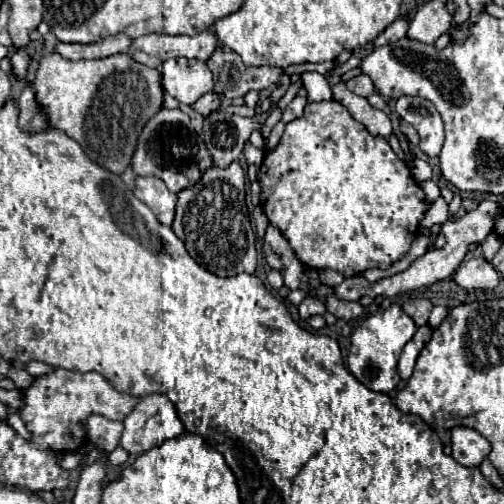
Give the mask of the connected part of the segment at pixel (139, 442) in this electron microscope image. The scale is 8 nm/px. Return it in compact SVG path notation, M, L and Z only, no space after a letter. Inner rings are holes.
M146 395L134 407L134 411L124 419L124 433L120 445L132 453L140 455L160 441L176 439L184 433L184 425L178 419L176 407L164 395Z

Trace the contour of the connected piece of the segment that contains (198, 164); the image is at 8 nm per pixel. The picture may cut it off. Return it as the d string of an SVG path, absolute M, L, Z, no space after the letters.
M160 109L138 137L138 147L132 157L132 169L136 175L160 177L172 193L192 187L212 165L212 157L204 141L192 129L190 117L180 109Z

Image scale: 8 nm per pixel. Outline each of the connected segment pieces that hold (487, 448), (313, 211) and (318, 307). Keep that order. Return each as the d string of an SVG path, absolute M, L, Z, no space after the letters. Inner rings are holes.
M468 427L452 429L452 457L464 467L480 465L492 451L492 445L478 431Z
M334 99L308 103L304 115L286 125L280 145L264 155L258 183L262 187L260 205L266 217L284 233L298 259L310 269L334 269L344 277L362 275L370 267L388 269L406 257L418 235L420 221L432 205L388 141L372 135Z
M304 297L304 301L298 305L298 311L300 311L300 317L302 319L308 319L312 315L324 315L326 313L326 307L316 297Z

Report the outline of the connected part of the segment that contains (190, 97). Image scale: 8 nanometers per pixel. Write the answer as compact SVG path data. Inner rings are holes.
M168 59L160 69L162 87L180 103L194 105L204 93L210 93L214 87L212 73L208 65L200 59Z

